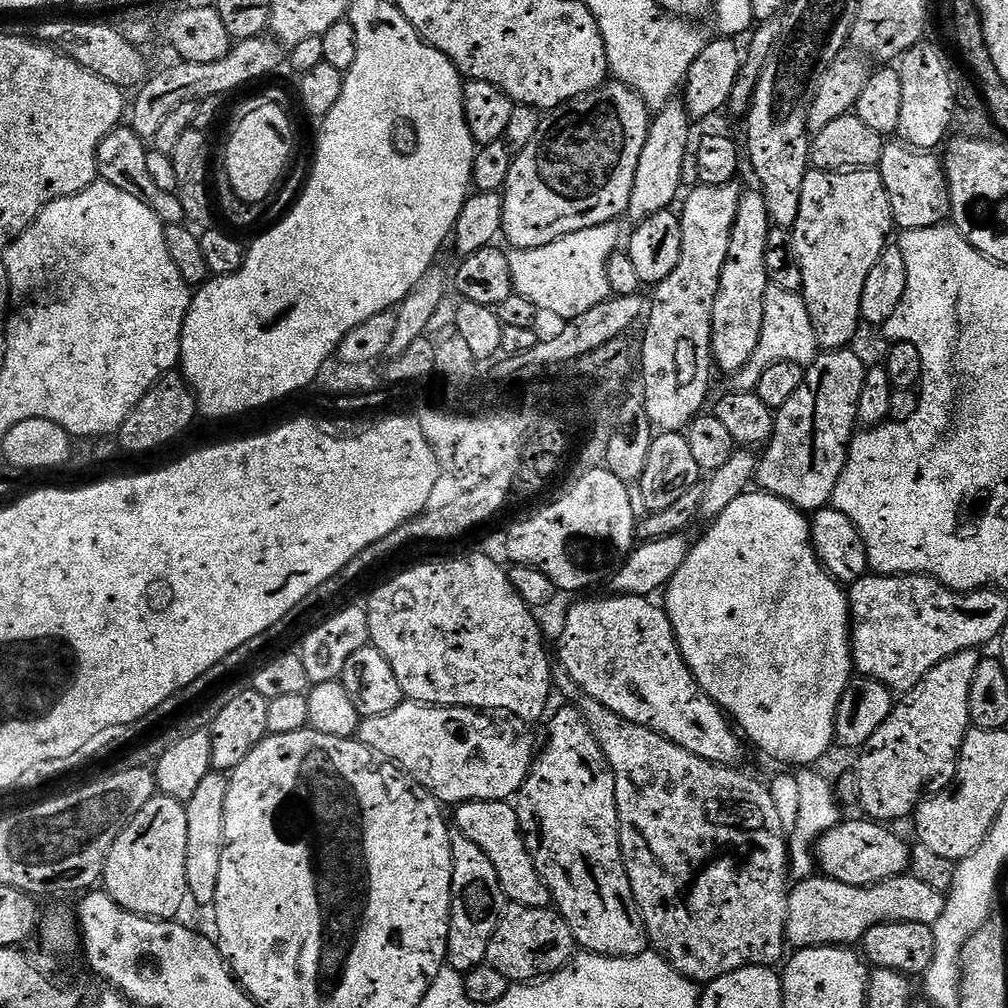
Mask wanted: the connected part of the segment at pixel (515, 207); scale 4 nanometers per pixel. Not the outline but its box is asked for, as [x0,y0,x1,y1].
[502,82,649,250]

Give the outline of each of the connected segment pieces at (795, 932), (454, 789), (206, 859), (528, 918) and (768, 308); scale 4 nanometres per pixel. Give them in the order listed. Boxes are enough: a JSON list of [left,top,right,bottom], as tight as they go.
[[787,874,945,950],[358,702,534,805],[185,770,229,909],[487,906,578,982],[735,286,818,390]]

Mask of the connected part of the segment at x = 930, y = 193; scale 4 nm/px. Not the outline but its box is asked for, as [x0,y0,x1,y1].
[878,142,952,230]

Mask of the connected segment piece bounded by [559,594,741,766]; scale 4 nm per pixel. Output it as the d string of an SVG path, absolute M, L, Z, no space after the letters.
M612 594L609 597L609 600L584 600L569 610L564 633L560 636L559 667L570 674L578 688L604 708L609 708L614 715L665 736L711 764L735 765L740 756L741 737L726 719L724 709L704 695L696 682L696 675L688 669L667 611L663 607L655 608L651 604L653 601L643 596Z

